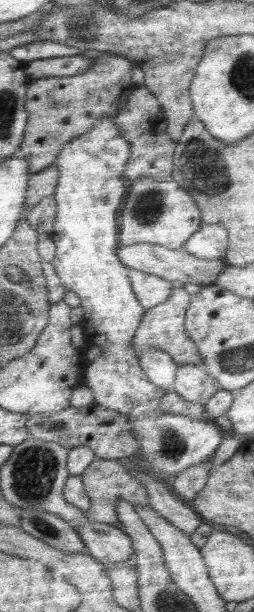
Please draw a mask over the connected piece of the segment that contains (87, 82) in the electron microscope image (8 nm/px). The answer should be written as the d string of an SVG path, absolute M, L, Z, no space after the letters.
M95 54L94 65L84 73L32 80L26 92L25 110L28 123L19 148L20 154L28 159L30 176L52 166L65 143L90 130L96 120L104 118L104 116L117 117L138 84L139 79L133 75L133 64L126 57L105 54Z

